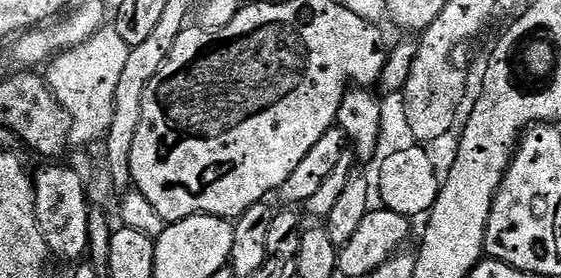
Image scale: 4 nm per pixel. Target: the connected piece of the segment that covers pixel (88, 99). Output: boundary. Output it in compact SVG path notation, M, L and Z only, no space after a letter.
M107 28L93 35L89 41L66 51L62 59L64 68L83 70L79 86L73 87L67 98L65 94L62 99L64 111L69 119L69 138L76 147L86 147L86 142L98 143L110 128L114 114L114 93L117 92L117 82L131 50L132 46L125 44L125 40L121 40L121 36L117 36L114 29Z

